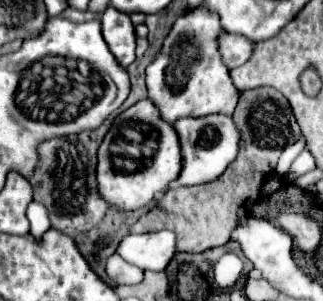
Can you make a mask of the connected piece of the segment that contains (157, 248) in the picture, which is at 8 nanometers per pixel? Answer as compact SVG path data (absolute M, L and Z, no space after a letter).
M170 230L130 234L122 238L116 254L140 270L164 270L170 258L176 254L174 244L176 236Z

